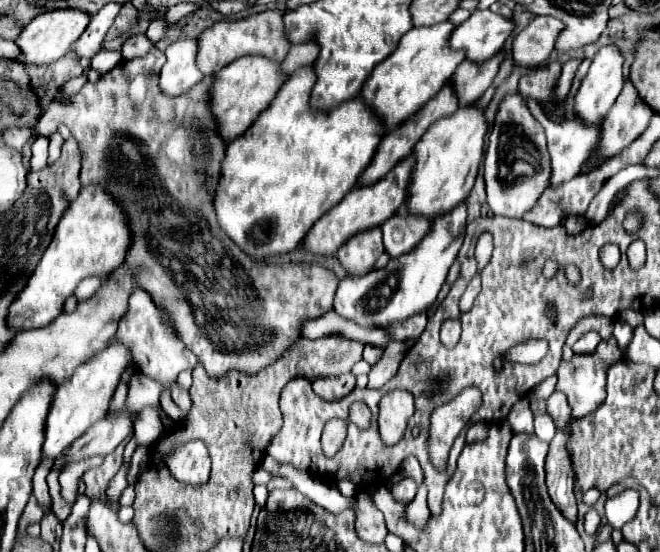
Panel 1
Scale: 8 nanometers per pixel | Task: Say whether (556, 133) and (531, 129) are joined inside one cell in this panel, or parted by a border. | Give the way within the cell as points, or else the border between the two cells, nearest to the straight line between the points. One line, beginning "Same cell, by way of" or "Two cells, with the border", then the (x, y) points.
Two cells, with the border (524, 97), (524, 101), (527, 103), (533, 116), (544, 126), (551, 159), (552, 185)

